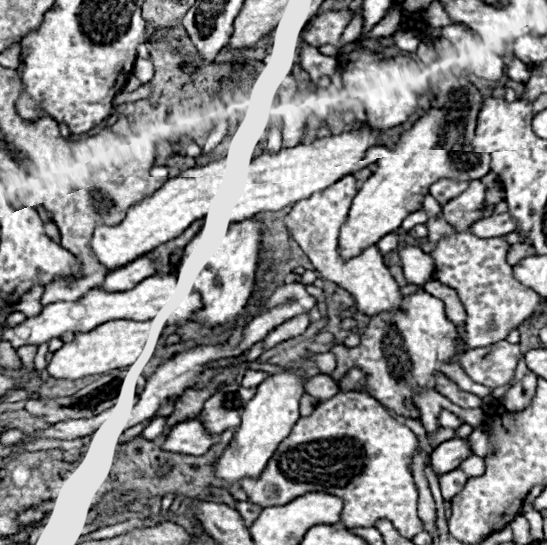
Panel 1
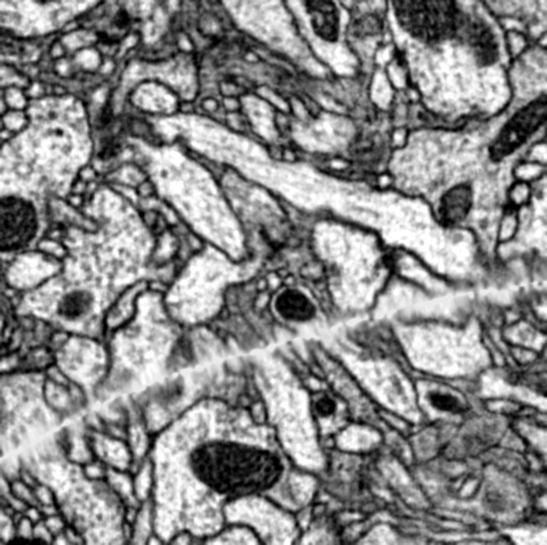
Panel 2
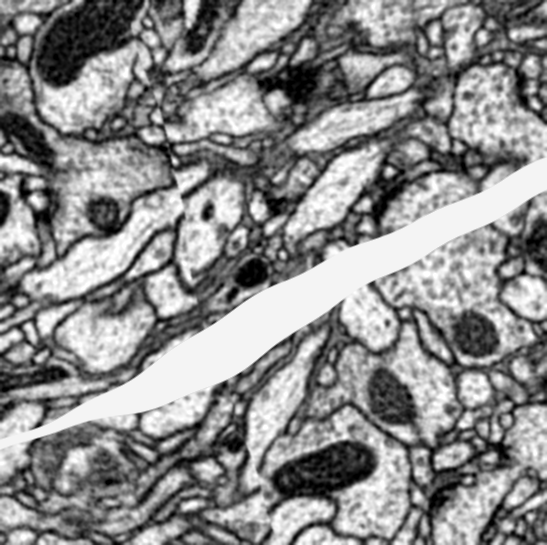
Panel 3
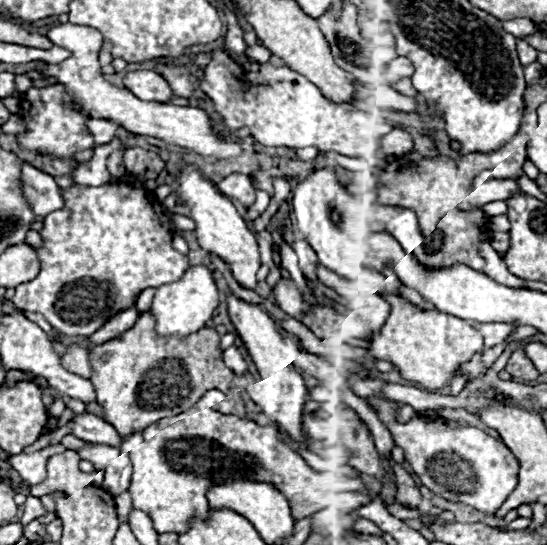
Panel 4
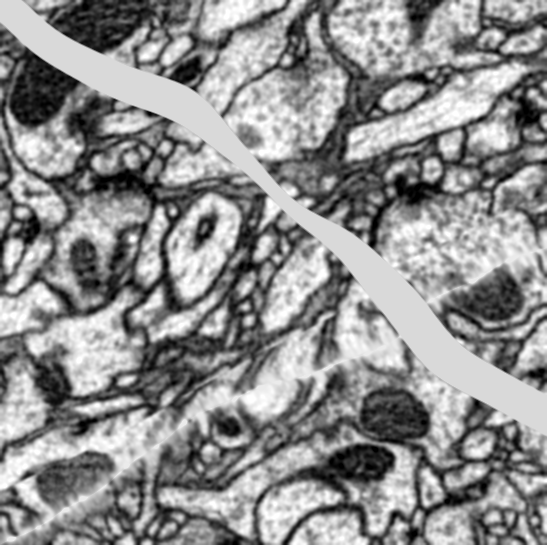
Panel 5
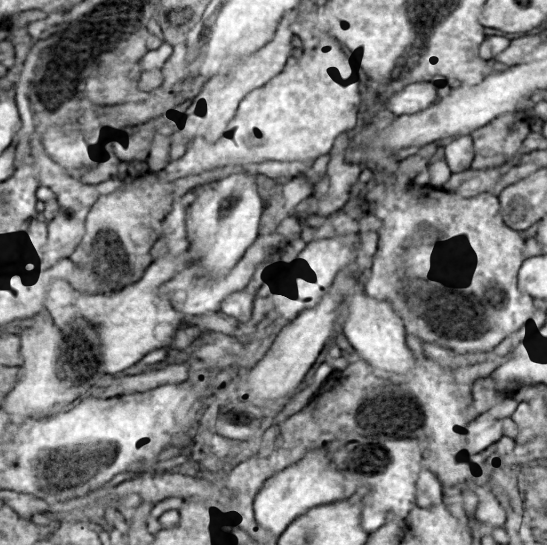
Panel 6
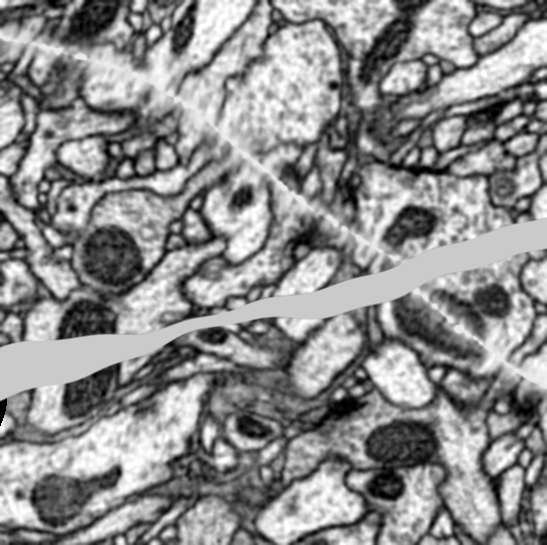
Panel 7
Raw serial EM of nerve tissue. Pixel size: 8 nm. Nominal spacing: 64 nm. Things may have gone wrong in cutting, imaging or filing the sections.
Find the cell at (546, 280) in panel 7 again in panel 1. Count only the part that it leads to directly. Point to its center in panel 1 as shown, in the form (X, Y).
(544, 274)

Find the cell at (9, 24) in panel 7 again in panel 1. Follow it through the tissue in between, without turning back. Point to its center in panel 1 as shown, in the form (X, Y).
(10, 58)

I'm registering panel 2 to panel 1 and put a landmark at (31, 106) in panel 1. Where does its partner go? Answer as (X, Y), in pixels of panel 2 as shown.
(494, 93)

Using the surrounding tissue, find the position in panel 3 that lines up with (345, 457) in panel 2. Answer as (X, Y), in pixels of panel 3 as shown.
(205, 487)

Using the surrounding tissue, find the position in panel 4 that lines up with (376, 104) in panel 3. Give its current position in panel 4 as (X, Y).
(169, 110)

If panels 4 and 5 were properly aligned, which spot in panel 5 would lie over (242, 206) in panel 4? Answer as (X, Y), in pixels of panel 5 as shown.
(291, 233)

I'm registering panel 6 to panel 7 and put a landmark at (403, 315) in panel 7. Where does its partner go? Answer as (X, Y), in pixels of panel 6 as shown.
(388, 293)

